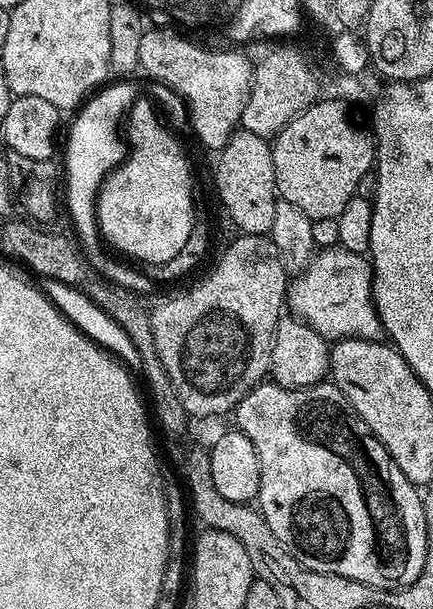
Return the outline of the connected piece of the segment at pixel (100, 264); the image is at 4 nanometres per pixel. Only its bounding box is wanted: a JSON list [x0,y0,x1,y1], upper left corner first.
[65,83,152,294]

